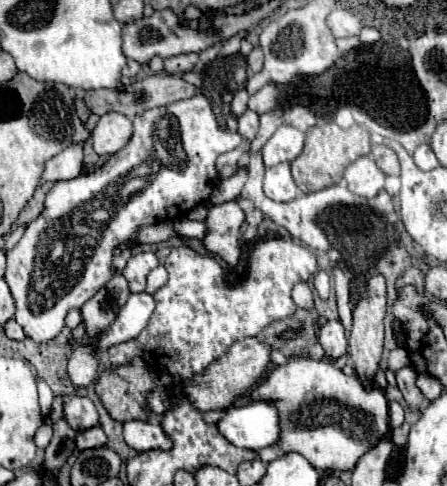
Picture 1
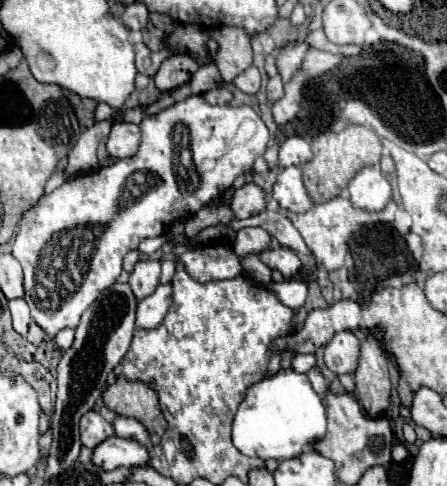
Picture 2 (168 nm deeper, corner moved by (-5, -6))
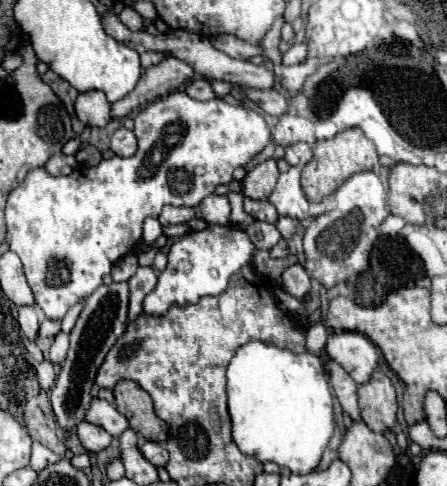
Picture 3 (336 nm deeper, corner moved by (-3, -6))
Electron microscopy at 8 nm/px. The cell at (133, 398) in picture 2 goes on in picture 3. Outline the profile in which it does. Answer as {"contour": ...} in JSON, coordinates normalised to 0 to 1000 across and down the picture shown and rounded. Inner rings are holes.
{"contour":[[[271,782],[253,807],[262,844],[284,860],[298,885],[306,885],[324,905],[374,905],[374,872],[347,852],[338,815],[311,790],[298,790],[293,782]]]}

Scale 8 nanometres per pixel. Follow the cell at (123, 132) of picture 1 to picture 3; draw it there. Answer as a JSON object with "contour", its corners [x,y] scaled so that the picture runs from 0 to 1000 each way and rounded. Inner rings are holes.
{"contour":[[[266,263],[253,280],[248,280],[248,309],[262,321],[298,321],[306,313],[306,284],[293,267],[284,263]]]}

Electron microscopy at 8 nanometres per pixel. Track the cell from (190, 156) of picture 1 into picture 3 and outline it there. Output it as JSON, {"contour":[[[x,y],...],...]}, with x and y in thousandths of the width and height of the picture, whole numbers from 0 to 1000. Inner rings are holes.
{"contour":[[[383,189],[374,202],[320,222],[302,239],[302,280],[311,309],[293,325],[253,321],[208,346],[177,342],[150,362],[119,362],[101,346],[78,346],[16,407],[11,453],[20,506],[51,539],[78,626],[119,658],[136,658],[172,617],[208,605],[230,584],[226,576],[248,560],[248,547],[315,494],[320,453],[329,444],[351,449],[369,420],[441,424],[490,379],[517,374],[521,350],[548,342],[606,288],[593,243],[575,226],[521,218],[503,206],[445,210],[414,189]]]}

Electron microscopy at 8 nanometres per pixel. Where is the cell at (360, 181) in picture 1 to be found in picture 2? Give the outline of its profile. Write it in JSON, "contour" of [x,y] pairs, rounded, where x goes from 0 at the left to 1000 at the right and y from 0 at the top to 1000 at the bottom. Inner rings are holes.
{"contour":[[[817,342],[781,374],[781,399],[808,432],[857,432],[875,412],[875,383],[848,342]]]}

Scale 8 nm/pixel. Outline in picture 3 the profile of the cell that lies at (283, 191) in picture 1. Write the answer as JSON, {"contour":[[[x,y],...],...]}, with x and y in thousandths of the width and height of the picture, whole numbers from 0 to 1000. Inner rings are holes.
{"contour":[[[647,346],[620,370],[620,383],[602,399],[602,416],[620,428],[624,444],[642,444],[651,453],[691,449],[691,412],[682,407],[669,379],[673,346]]]}

